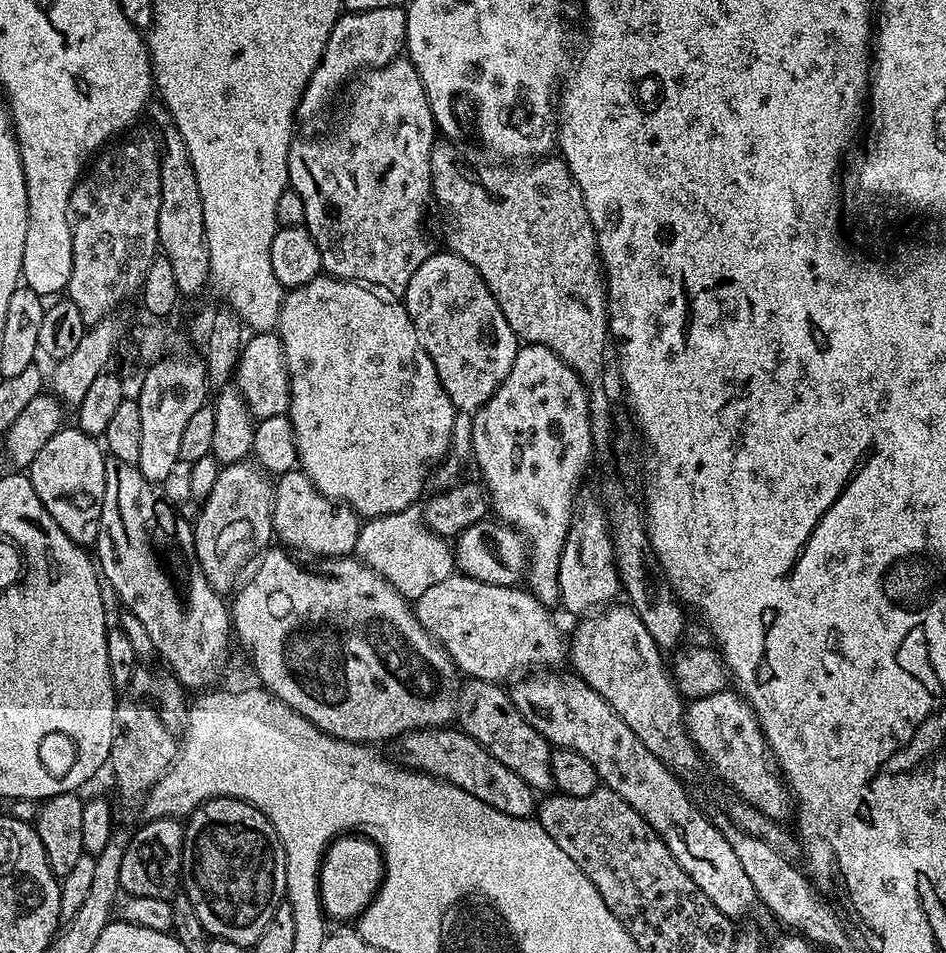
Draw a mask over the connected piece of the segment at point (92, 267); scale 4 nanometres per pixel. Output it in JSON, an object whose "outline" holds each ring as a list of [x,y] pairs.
{"outline":[[[155,135],[131,136],[109,143],[91,161],[90,167],[74,186],[70,198],[68,215],[72,221],[74,266],[70,270],[66,296],[74,302],[74,306],[78,306],[78,314],[82,314],[88,326],[113,315],[123,300],[130,299],[132,295],[133,299],[143,289],[146,270],[150,270],[150,262],[158,255],[161,147]]]}

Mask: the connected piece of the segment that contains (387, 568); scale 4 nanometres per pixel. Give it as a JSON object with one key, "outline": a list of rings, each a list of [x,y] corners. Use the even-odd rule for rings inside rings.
{"outline":[[[416,504],[400,512],[367,519],[361,525],[354,554],[409,600],[421,597],[430,587],[453,575],[455,569],[449,543],[443,537],[434,535],[424,524],[423,509]]]}

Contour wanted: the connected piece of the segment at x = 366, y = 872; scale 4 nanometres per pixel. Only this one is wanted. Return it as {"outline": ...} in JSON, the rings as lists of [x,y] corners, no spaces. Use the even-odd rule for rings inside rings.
{"outline":[[[344,834],[331,841],[320,861],[318,887],[325,917],[355,921],[369,906],[384,880],[384,857],[379,844],[367,835]]]}

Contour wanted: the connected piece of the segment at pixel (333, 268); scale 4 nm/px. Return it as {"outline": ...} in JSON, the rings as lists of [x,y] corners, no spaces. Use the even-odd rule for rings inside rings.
{"outline":[[[406,58],[394,59],[381,68],[367,69],[352,86],[348,109],[333,136],[293,139],[288,155],[288,182],[302,197],[306,209],[303,227],[318,246],[321,269],[338,280],[355,280],[400,298],[414,270],[430,253],[428,240],[420,233],[420,227],[432,196],[430,154],[438,140],[436,119],[432,116],[422,78],[418,78],[418,70],[414,70]]]}

